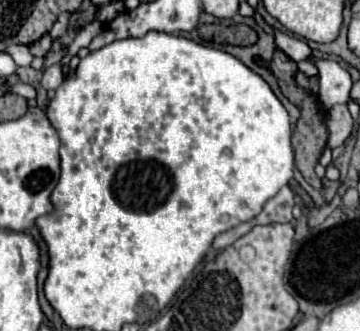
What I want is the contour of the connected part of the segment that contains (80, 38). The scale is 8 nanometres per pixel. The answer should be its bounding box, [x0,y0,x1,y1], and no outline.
[61,20,103,66]

